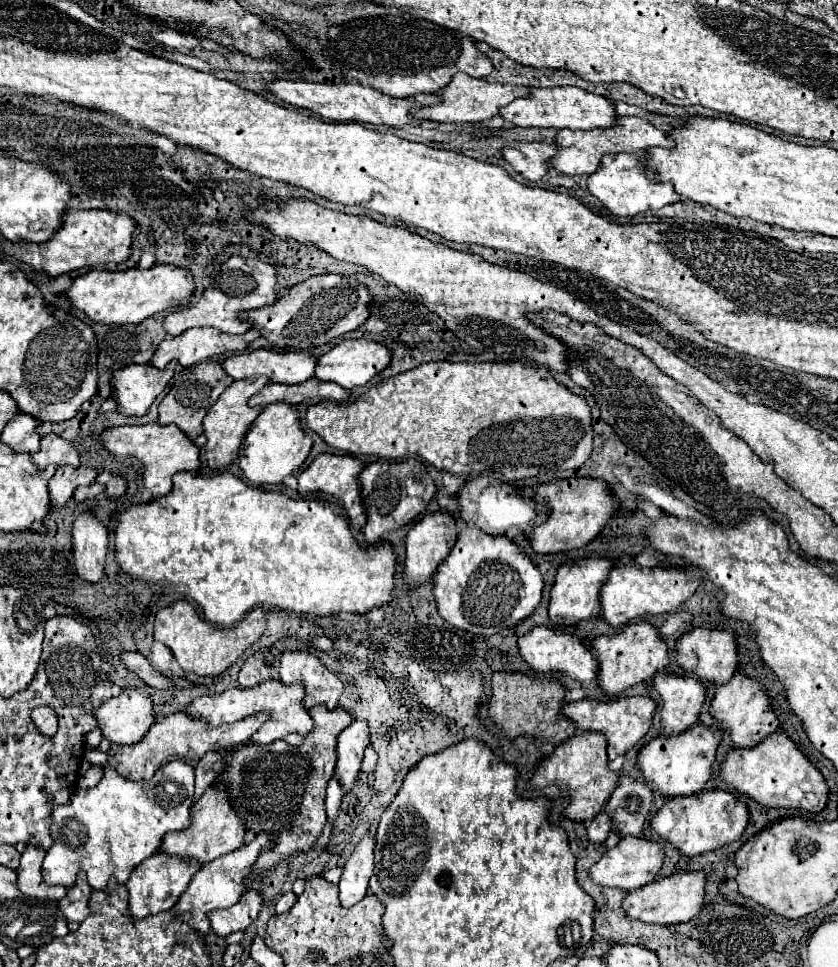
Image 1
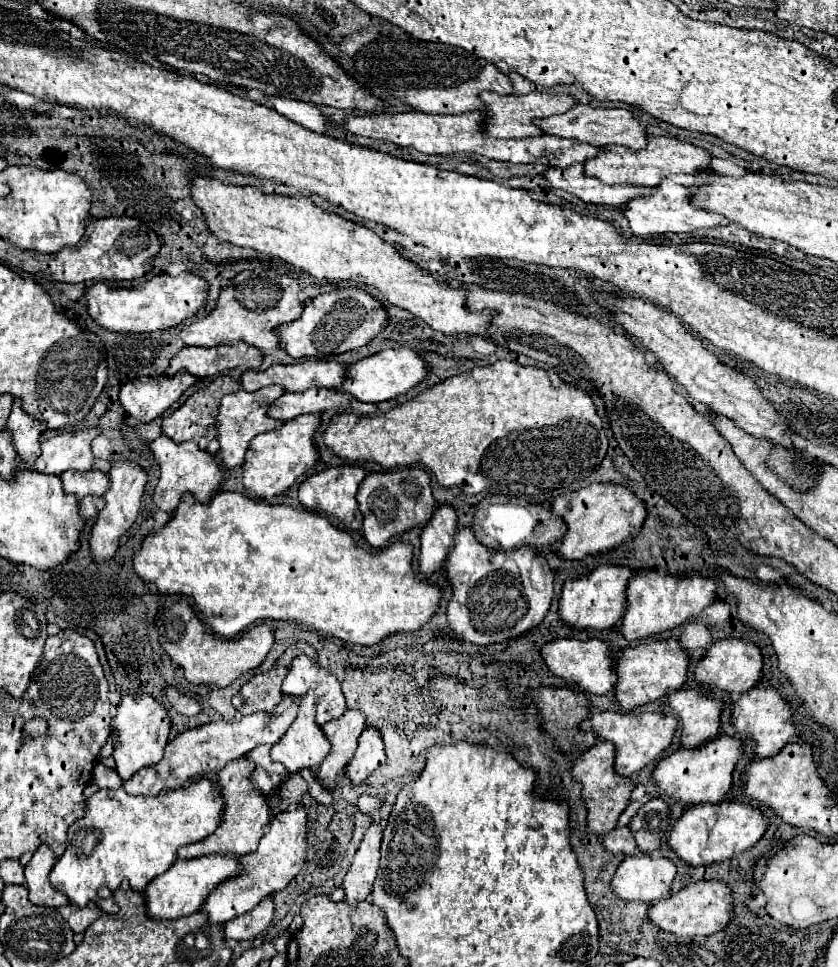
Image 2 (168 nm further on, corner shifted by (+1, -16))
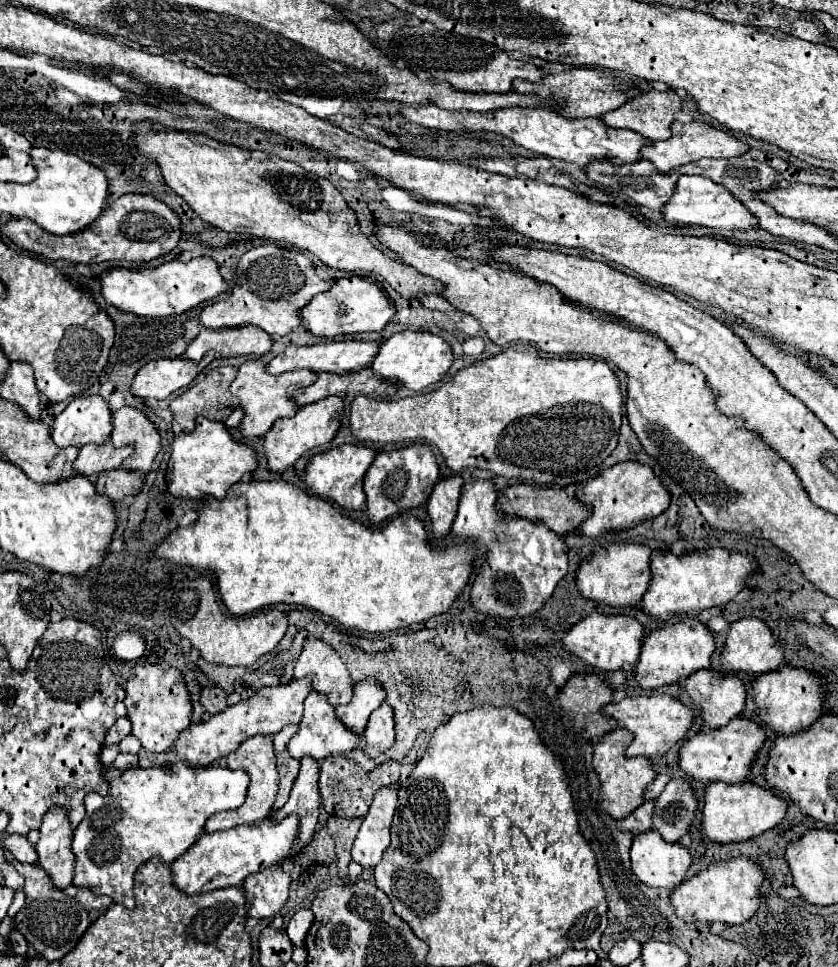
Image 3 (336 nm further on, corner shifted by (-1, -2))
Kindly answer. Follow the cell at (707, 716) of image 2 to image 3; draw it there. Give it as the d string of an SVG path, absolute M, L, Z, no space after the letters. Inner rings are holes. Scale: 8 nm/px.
M698 670L686 680L684 688L702 710L708 728L722 728L744 710L746 688L738 674Z

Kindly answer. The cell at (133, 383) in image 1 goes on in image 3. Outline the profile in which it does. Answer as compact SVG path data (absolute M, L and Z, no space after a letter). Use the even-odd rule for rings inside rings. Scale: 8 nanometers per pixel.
M162 358L162 360L152 360L148 362L144 368L138 370L134 382L132 382L132 394L140 396L140 398L156 398L156 400L164 400L170 394L174 394L176 390L188 386L198 374L202 372L202 364L194 364L188 358Z

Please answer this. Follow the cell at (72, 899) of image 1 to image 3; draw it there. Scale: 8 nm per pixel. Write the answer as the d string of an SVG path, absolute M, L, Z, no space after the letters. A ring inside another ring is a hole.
M68 886L64 890L68 896L76 898L86 910L98 910L98 908L108 908L112 904L112 900L108 896L98 896L94 892L90 892L88 888L78 888L78 886Z

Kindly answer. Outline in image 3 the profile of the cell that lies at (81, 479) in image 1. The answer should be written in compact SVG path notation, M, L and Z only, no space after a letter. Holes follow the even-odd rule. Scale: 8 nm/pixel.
M112 442L100 446L84 446L74 462L74 468L84 476L92 476L104 470L118 468L130 454L132 454L132 446L114 448Z

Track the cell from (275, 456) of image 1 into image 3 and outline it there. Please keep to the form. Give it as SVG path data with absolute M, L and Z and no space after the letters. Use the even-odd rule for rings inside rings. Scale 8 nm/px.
M328 396L314 404L302 406L294 418L276 420L264 438L264 450L266 450L266 460L268 460L270 470L282 472L288 466L292 466L304 452L308 452L316 446L328 444L336 436L336 432L342 424L342 414L344 414L342 410L344 410L344 400L340 396Z

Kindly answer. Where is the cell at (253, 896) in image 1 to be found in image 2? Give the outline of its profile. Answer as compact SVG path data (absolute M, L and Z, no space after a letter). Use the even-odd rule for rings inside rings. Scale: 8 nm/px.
M264 898L254 910L230 920L224 926L224 938L226 940L228 938L232 938L232 940L252 940L252 938L256 938L270 924L272 912L274 912L272 898Z

